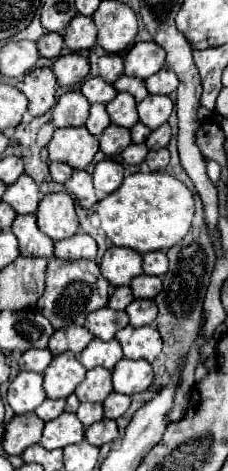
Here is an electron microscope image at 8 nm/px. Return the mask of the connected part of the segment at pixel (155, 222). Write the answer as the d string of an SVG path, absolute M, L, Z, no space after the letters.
M159 171L133 173L125 177L123 185L115 193L109 193L97 203L101 229L113 241L113 245L135 249L141 255L177 245L177 241L181 241L191 227L193 211L193 193L179 179Z

